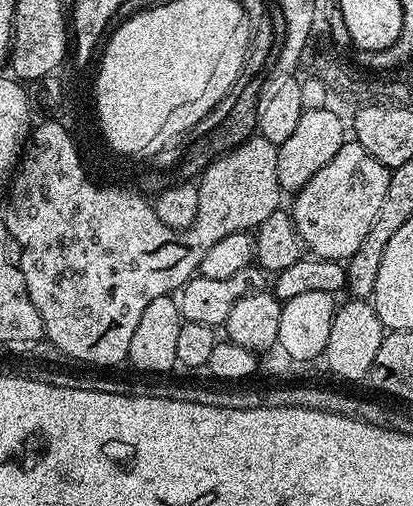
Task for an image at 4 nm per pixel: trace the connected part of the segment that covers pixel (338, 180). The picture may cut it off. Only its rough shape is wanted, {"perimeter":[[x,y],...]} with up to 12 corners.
{"perimeter":[[347,141],[292,196],[316,258],[349,260],[390,168]]}

